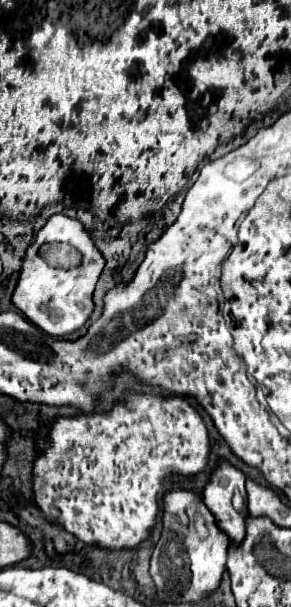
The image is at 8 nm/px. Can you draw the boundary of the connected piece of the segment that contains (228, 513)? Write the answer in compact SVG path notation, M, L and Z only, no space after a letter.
M220 461L210 477L210 483L204 489L206 507L214 513L218 527L228 535L232 543L240 543L246 531L244 517L232 505L232 495L236 491L246 493L244 483L246 483L246 477L240 469L232 467L226 461Z

